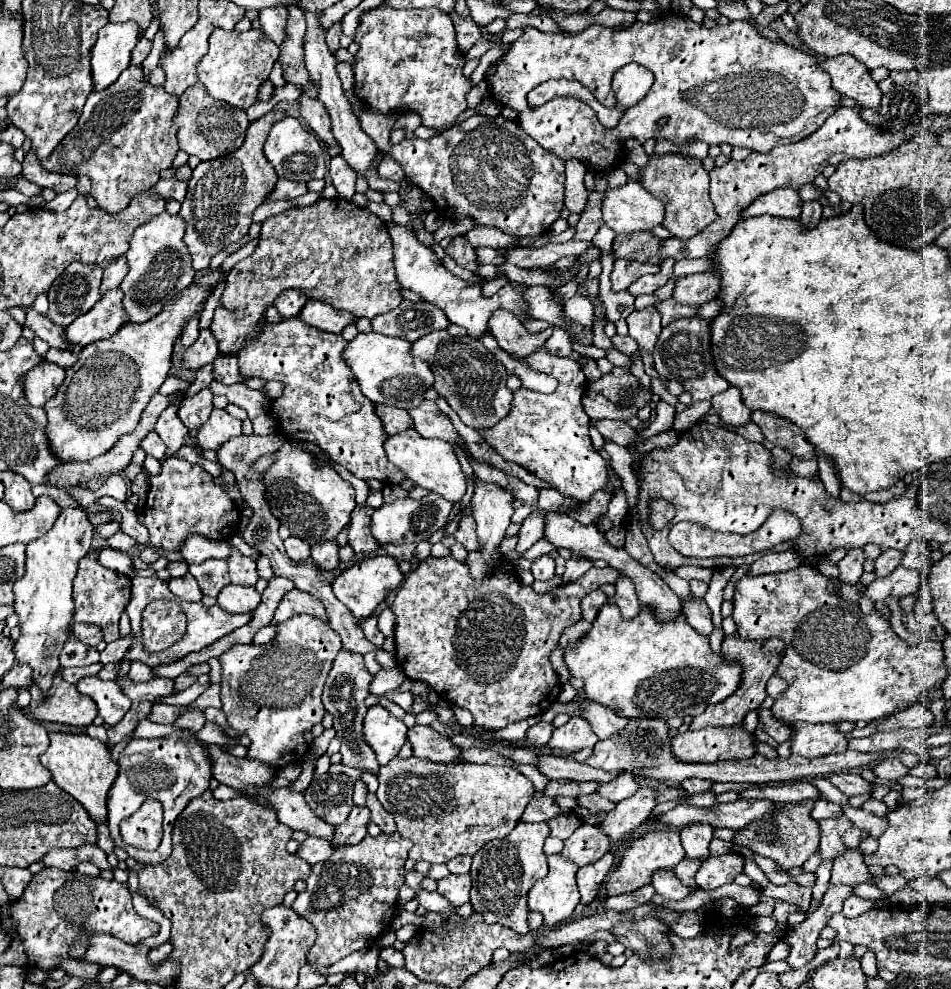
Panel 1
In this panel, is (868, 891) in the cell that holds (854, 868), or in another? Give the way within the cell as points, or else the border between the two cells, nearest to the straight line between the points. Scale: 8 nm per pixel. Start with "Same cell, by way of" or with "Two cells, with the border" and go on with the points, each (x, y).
Two cells, with the border (852, 887), (855, 887), (857, 884), (872, 883)

